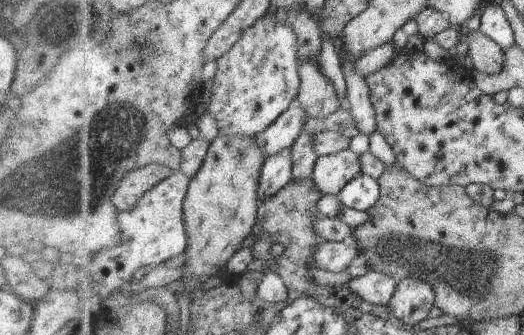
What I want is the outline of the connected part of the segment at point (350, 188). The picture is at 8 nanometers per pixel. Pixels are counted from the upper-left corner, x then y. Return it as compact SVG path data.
M360 173L343 187L337 198L348 208L368 211L379 198L378 180Z

